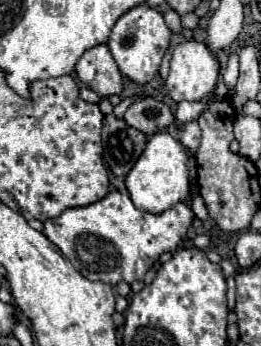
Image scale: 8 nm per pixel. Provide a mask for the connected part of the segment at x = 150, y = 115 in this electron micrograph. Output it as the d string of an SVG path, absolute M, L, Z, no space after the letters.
M142 98L126 110L124 120L128 126L144 132L146 136L152 136L166 130L168 124L174 122L174 116L166 104L156 102L154 98Z

